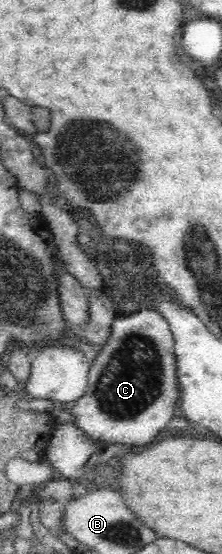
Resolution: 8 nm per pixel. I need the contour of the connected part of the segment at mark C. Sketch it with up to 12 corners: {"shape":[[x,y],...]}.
{"shape":[[144,307],[118,313],[86,393],[86,437],[122,451],[178,412],[175,341]]}

